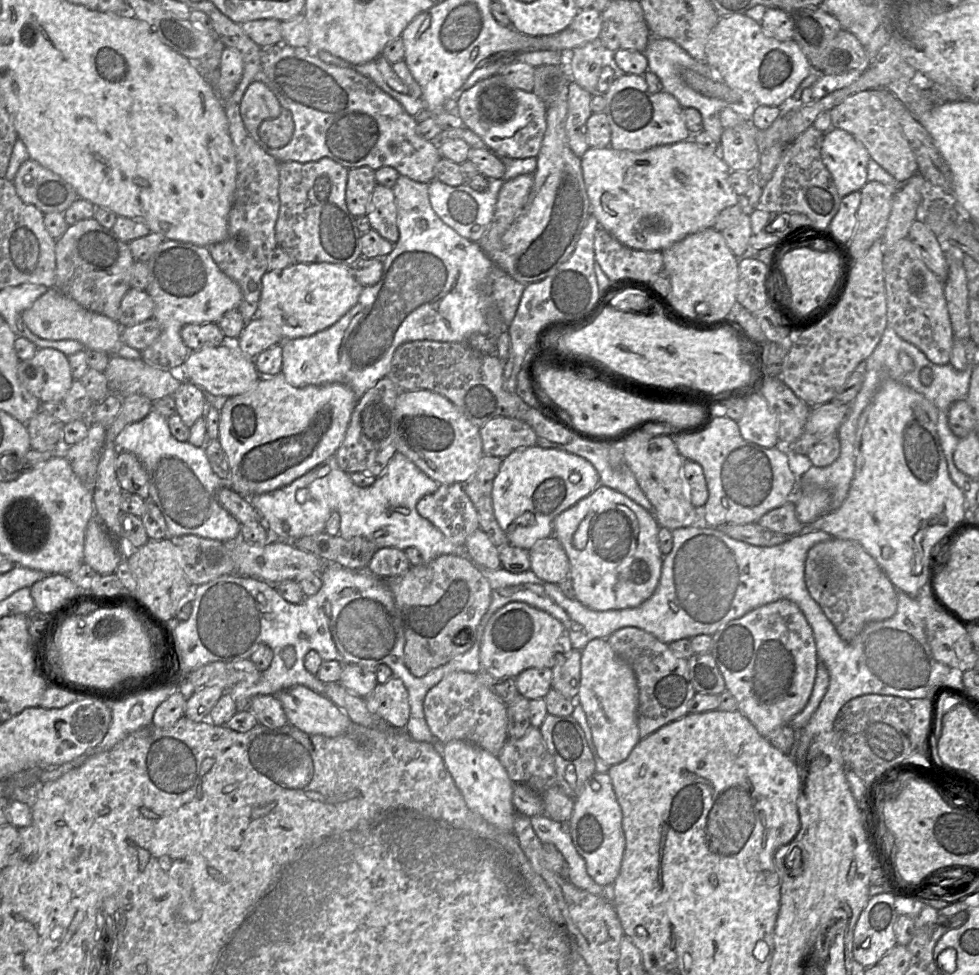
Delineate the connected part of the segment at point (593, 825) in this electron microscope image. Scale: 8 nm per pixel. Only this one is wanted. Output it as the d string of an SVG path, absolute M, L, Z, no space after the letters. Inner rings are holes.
M595 772L574 800L568 830L577 852L585 860L591 878L600 886L614 883L619 875L626 839L622 828L622 809L608 773Z

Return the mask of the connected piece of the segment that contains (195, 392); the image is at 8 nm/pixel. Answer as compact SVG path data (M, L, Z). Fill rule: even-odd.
M183 380L177 391L173 394L177 414L190 429L194 423L205 416L207 401L201 388L188 380Z

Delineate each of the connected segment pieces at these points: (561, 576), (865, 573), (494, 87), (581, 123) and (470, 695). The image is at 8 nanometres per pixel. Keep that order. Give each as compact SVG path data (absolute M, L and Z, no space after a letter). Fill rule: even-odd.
M556 536L538 540L529 551L530 569L546 582L558 584L570 577L570 562Z
M832 538L814 545L807 553L804 579L809 594L846 642L852 641L868 623L889 619L897 610L897 589L857 541Z
M499 74L462 92L457 108L464 125L478 135L489 150L500 158L513 159L538 156L546 130L546 111L545 103L532 91L510 86Z
M574 81L568 85L565 129L571 150L580 158L589 148L586 122L592 113L590 107L592 95Z
M457 671L446 675L427 692L423 708L431 733L443 744L465 740L498 756L508 739L507 705L479 680L477 673Z

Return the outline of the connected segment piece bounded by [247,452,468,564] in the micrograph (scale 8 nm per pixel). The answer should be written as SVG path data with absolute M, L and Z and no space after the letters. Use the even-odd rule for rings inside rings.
M397 452L373 484L360 487L352 481L350 474L338 466L333 455L289 485L247 498L260 514L260 524L272 536L271 539L292 542L303 536L322 533L328 518L335 511L341 518L339 535L342 538L361 536L378 547L395 547L403 551L415 547L422 555L422 563L427 564L444 554L468 557L465 546L451 542L416 509L418 501L434 493L440 485ZM283 523L289 525L289 531L284 531Z

